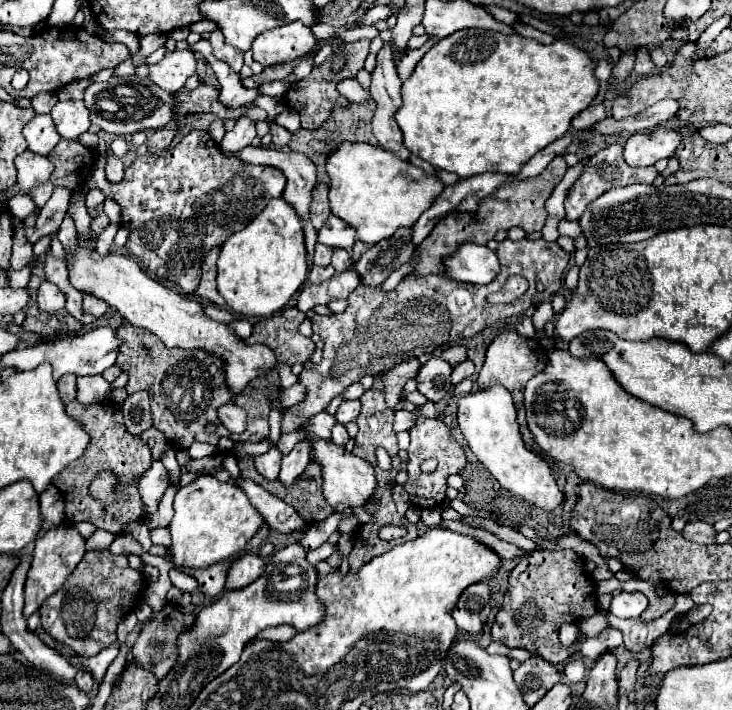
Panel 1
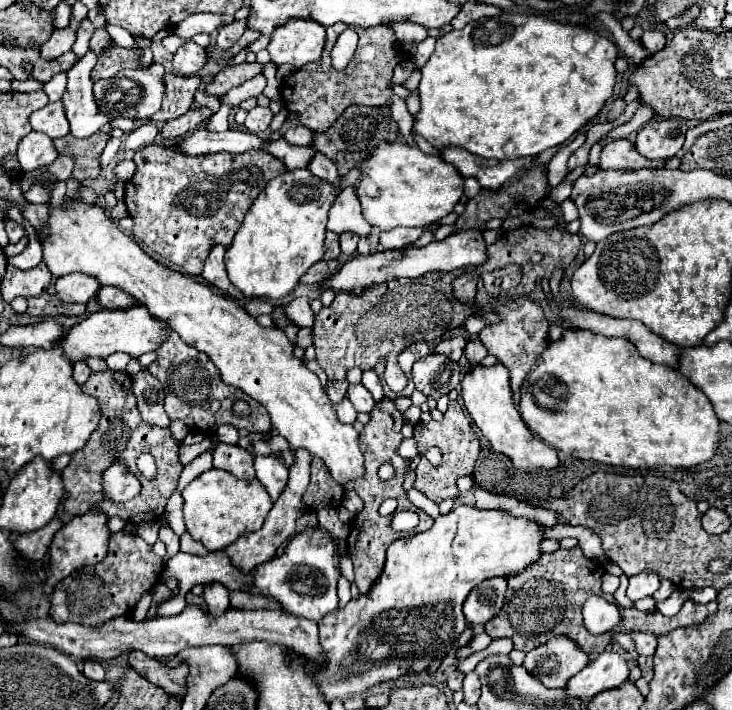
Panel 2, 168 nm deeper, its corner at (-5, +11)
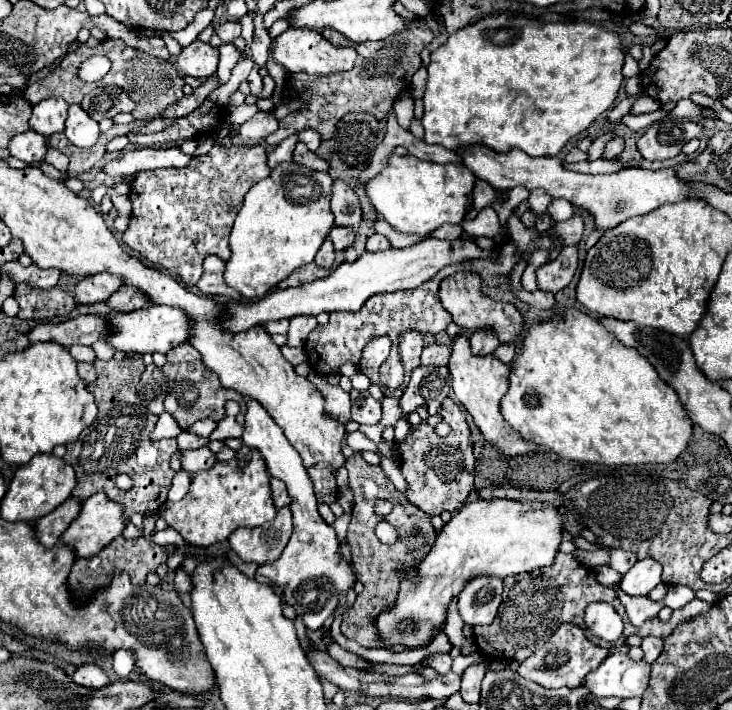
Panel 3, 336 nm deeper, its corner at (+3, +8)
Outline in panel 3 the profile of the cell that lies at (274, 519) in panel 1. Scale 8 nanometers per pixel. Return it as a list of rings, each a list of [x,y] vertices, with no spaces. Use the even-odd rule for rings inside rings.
[[[208,447],[182,453],[182,469],[188,471],[190,475],[196,475],[200,471],[210,471],[214,465],[216,465],[216,455]]]

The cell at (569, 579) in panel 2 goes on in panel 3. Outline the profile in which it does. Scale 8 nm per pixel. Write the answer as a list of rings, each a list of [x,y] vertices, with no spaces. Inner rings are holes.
[[[558,553],[550,567],[534,569],[530,573],[512,575],[510,583],[512,583],[512,587],[504,589],[502,603],[500,603],[500,609],[498,609],[494,623],[484,627],[484,631],[474,631],[474,641],[476,641],[478,649],[482,651],[482,655],[486,655],[490,659],[516,659],[518,663],[522,663],[536,649],[540,649],[562,623],[574,623],[578,627],[584,627],[582,615],[584,615],[586,605],[592,601],[606,601],[606,603],[614,605],[614,609],[624,619],[626,635],[636,633],[638,637],[652,635],[652,637],[660,637],[660,639],[668,637],[676,629],[678,623],[692,619],[694,615],[702,615],[702,611],[708,611],[712,607],[712,603],[704,603],[704,601],[694,599],[694,601],[686,603],[684,607],[676,609],[672,613],[670,621],[666,621],[666,623],[660,621],[658,617],[654,617],[654,619],[648,619],[640,629],[632,627],[626,613],[624,613],[624,607],[616,599],[614,591],[610,591],[610,587],[600,585],[590,569],[586,569],[572,555],[566,555],[566,553]]]

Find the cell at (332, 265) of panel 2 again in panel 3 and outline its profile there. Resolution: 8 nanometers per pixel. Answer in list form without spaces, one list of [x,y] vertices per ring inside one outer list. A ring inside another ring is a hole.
[[[308,263],[306,267],[300,267],[298,271],[294,271],[294,275],[290,275],[290,279],[284,279],[278,289],[284,289],[286,285],[302,285],[302,283],[310,283],[314,279],[322,279],[330,273],[330,269],[324,269],[324,267],[318,267],[316,263]]]

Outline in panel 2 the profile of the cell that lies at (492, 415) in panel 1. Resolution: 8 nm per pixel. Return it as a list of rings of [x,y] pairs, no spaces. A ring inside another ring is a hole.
[[[504,364],[472,366],[462,380],[462,398],[464,398],[464,406],[468,408],[476,426],[480,428],[482,436],[492,444],[492,448],[496,452],[506,454],[514,462],[516,468],[552,470],[558,466],[556,450],[550,448],[548,444],[544,444],[542,440],[538,440],[522,422],[522,418],[514,406],[514,400],[512,400],[508,370],[504,368]]]

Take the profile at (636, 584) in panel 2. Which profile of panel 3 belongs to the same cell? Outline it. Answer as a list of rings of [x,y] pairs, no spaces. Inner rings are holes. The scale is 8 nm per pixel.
[[[640,559],[636,565],[622,577],[620,589],[626,595],[648,595],[660,583],[662,567],[654,559]]]

